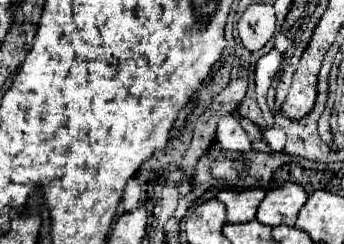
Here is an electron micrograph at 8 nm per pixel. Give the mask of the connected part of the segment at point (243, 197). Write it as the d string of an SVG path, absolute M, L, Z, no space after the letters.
M250 188L242 192L232 190L220 190L216 198L226 206L226 222L228 224L242 224L250 222L256 216L256 210L260 202L264 200L266 192L260 188Z

